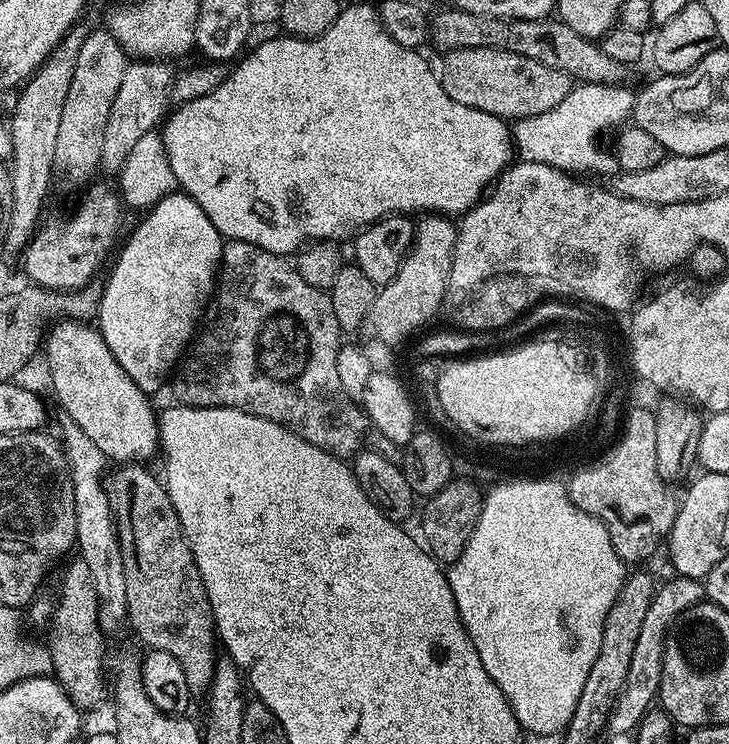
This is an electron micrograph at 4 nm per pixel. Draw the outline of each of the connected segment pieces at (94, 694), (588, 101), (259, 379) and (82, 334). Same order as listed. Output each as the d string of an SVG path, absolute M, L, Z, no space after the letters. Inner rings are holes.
M73 557L67 566L60 600L57 599L53 617L49 623L50 636L46 647L51 654L54 678L63 687L64 692L81 710L98 705L104 698L106 682L104 680L104 643L106 637L98 622L97 594L94 578L85 559Z
M577 83L553 110L543 114L531 115L530 118L520 119L513 123L512 138L515 153L520 160L538 162L539 165L550 165L556 169L573 174L588 174L592 172L600 176L614 178L620 174L620 167L615 153L604 154L597 142L598 136L608 128L615 129L623 125L632 115L634 110L635 91L628 89L627 85L606 83Z
M229 240L224 245L216 287L202 317L202 323L199 325L186 355L179 361L178 367L171 377L170 388L172 384L172 396L176 399L173 401L186 408L241 408L244 412L254 414L258 418L278 422L284 428L288 428L294 434L301 436L306 442L326 450L331 456L352 458L367 445L364 443L371 436L374 436L374 429L368 421L368 416L364 413L363 407L355 399L348 396L346 390L342 388L341 379L338 378L337 359L341 345L342 333L338 326L338 318L334 318L332 297L325 289L310 286L310 282L306 282L306 278L299 276L295 267L285 257L276 256L250 242Z
M58 320L47 329L46 339L42 344L43 355L48 355L48 376L52 379L52 392L60 403L60 412L65 416L74 418L78 427L84 431L102 450L102 454L109 461L116 462L148 462L155 454L160 444L160 425L157 413L152 413L148 405L149 397L118 366L114 354L110 354L110 346L102 338L102 334L91 323L76 320Z

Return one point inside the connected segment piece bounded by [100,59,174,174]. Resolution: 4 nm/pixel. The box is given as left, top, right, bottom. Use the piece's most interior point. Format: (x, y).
(142, 101)

